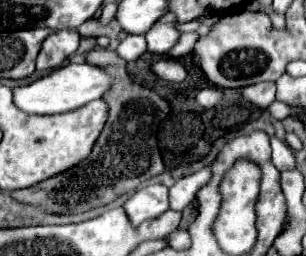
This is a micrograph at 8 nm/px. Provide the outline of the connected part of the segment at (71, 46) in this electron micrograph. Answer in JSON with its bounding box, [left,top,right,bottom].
[36,29,80,69]

